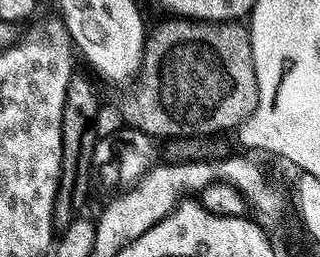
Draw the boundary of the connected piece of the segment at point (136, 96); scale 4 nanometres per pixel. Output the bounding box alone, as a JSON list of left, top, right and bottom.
[125,17,259,140]

